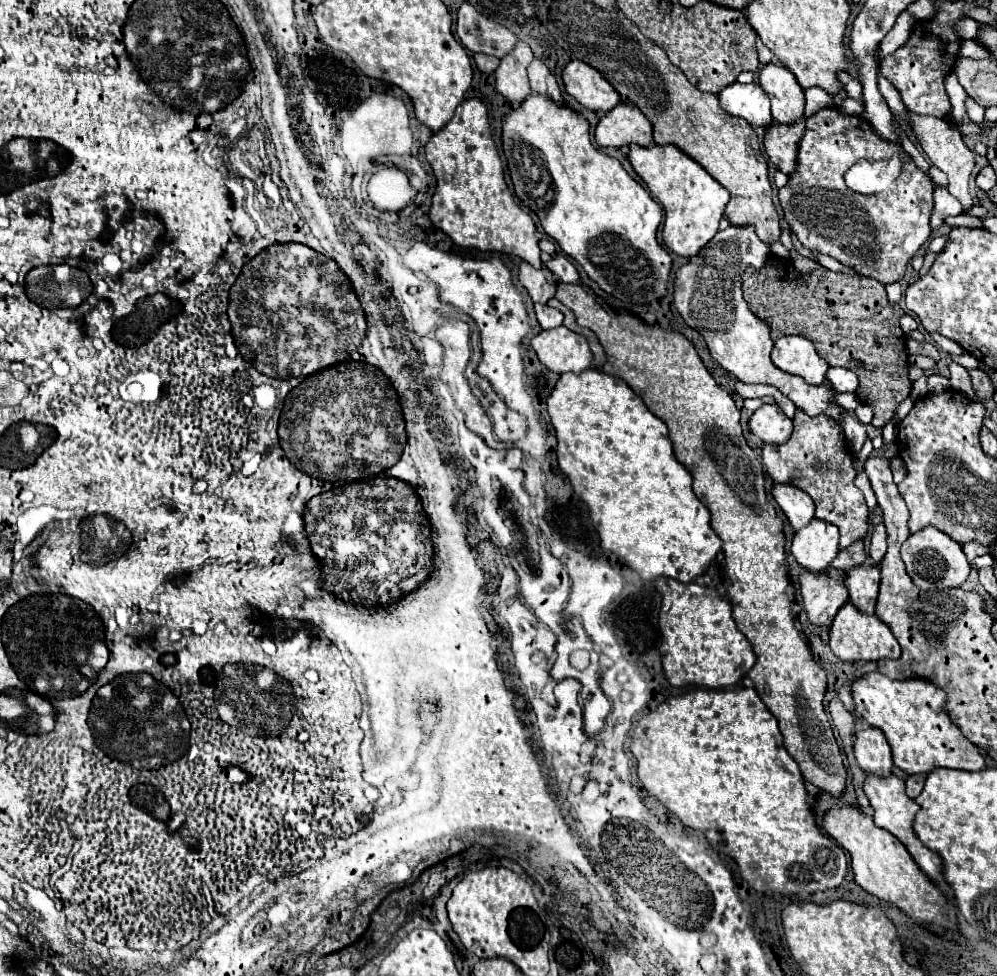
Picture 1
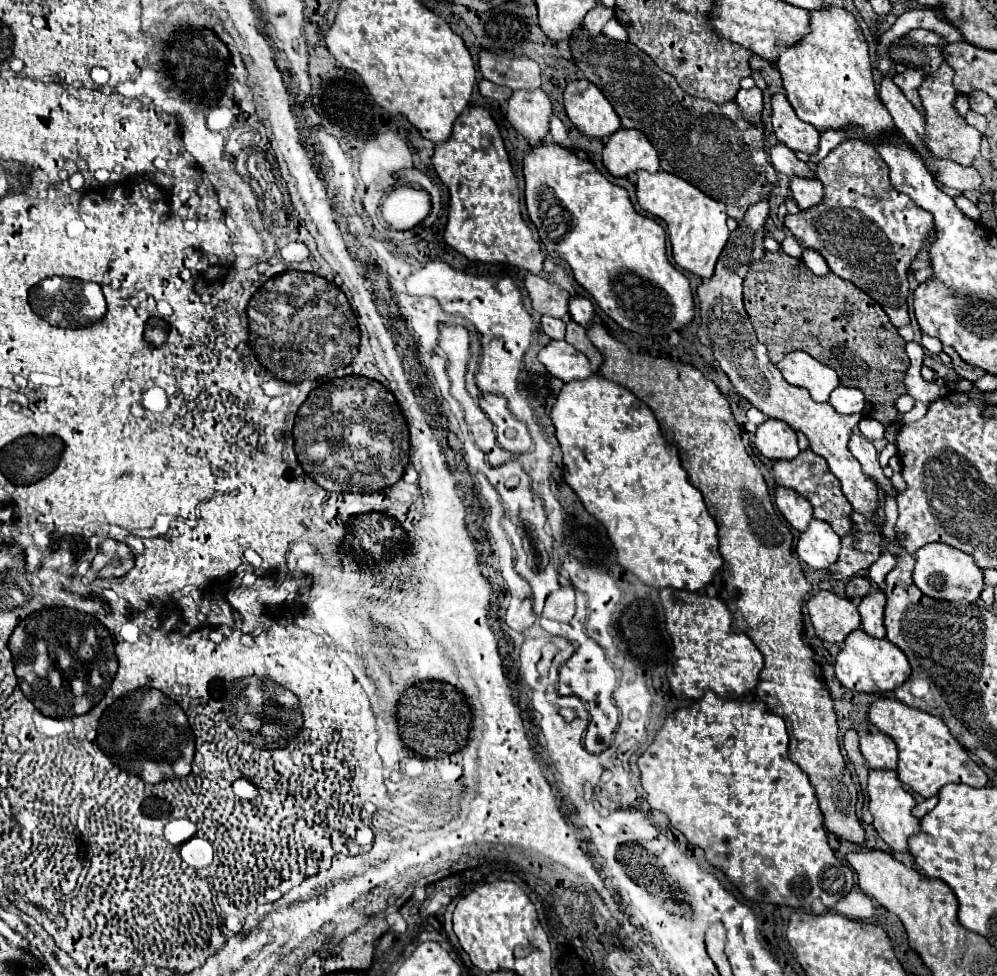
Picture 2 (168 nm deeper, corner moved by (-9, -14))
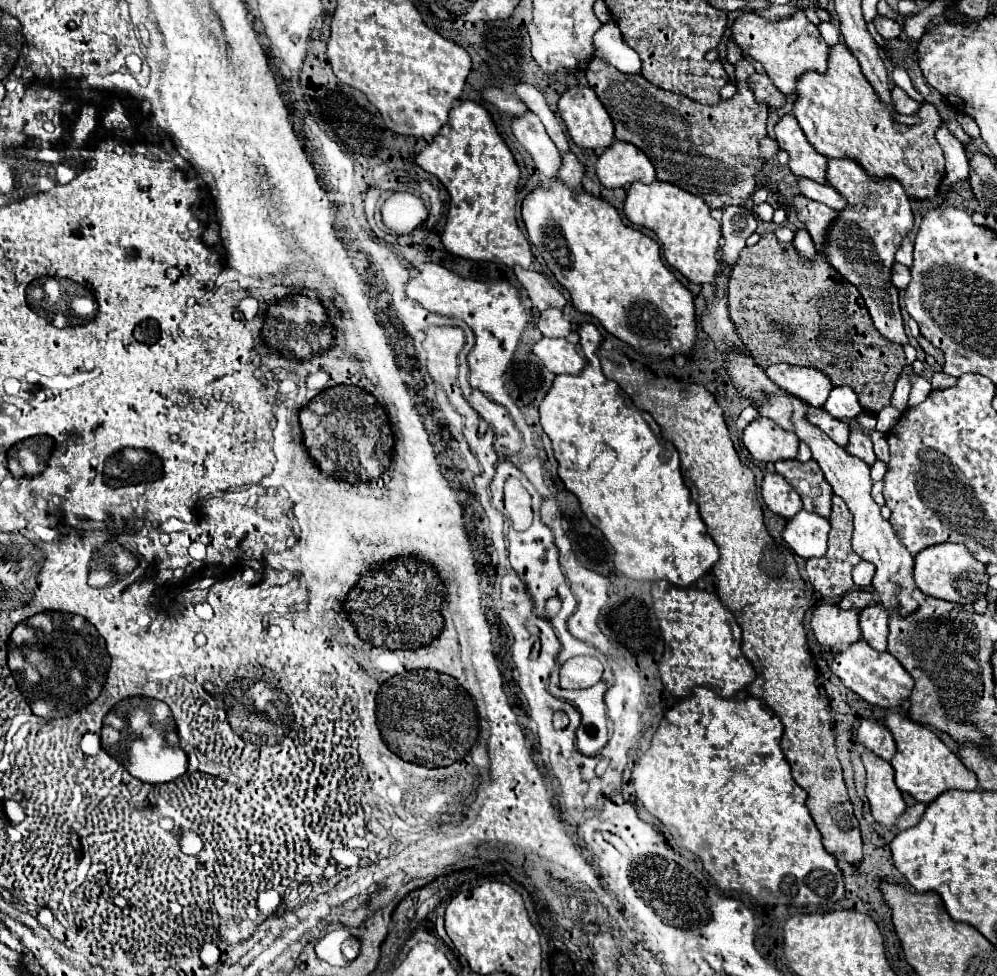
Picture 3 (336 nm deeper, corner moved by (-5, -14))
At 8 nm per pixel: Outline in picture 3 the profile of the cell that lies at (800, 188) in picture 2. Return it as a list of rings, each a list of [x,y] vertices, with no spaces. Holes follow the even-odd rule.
[[[796,196],[792,200],[792,206],[800,218],[800,222],[806,226],[806,230],[812,236],[812,242],[816,246],[818,252],[822,252],[822,248],[826,246],[826,236],[828,236],[828,228],[832,226],[832,222],[838,218],[838,212],[832,208],[826,208],[820,202],[808,200],[806,196]]]

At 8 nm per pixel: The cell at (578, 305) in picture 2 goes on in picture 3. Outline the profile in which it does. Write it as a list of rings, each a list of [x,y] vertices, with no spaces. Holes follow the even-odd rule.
[[[582,324],[578,334],[586,366],[580,374],[558,374],[540,404],[540,424],[552,440],[552,450],[558,460],[558,476],[564,486],[576,494],[586,518],[614,548],[614,568],[618,572],[634,580],[670,580],[674,586],[690,586],[718,560],[718,548],[708,536],[698,514],[698,504],[692,500],[690,490],[682,480],[678,452],[672,442],[656,434],[658,424],[652,416],[638,410],[628,394],[602,374],[596,356],[602,336],[596,326]]]

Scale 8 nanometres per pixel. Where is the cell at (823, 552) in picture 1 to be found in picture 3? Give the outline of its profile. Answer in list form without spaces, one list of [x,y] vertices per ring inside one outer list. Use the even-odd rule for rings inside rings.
[[[800,510],[796,516],[792,516],[782,532],[784,542],[802,558],[814,558],[824,556],[828,544],[828,532],[830,522],[824,520],[818,514]]]

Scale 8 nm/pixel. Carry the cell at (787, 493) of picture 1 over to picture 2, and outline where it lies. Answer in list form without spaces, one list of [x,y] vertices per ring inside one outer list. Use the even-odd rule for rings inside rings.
[[[776,488],[776,506],[784,514],[784,518],[798,530],[806,532],[814,514],[812,514],[812,504],[800,496],[796,490],[790,488]]]

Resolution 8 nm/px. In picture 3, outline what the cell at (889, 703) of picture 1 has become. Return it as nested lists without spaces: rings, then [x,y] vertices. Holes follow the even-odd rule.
[[[890,712],[886,716],[886,726],[888,730],[894,734],[896,740],[896,754],[890,760],[890,764],[896,770],[896,786],[900,792],[910,794],[914,800],[930,804],[934,798],[938,798],[942,792],[946,790],[976,790],[978,788],[978,780],[976,774],[972,770],[968,770],[962,760],[928,728],[912,722],[910,718],[898,714],[898,712]]]

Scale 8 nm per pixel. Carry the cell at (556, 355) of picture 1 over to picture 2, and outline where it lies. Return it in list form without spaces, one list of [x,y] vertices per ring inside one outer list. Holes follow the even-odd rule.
[[[566,340],[550,342],[538,352],[538,360],[546,366],[546,370],[560,378],[562,382],[572,382],[572,380],[586,380],[592,376],[590,370],[590,360],[578,352],[572,344]]]

